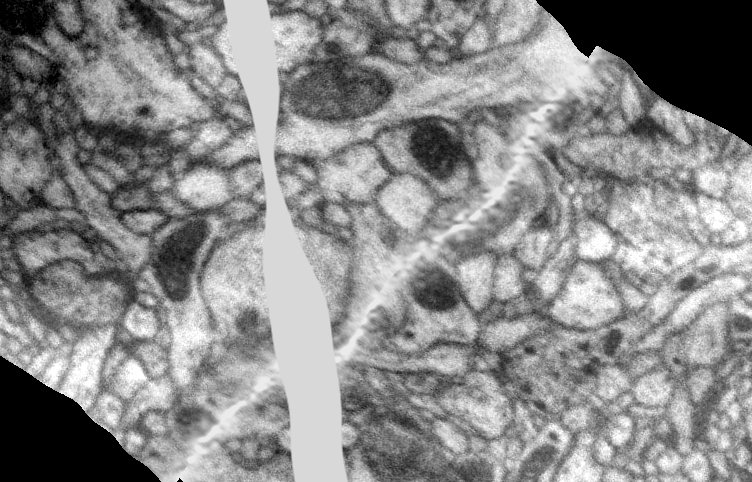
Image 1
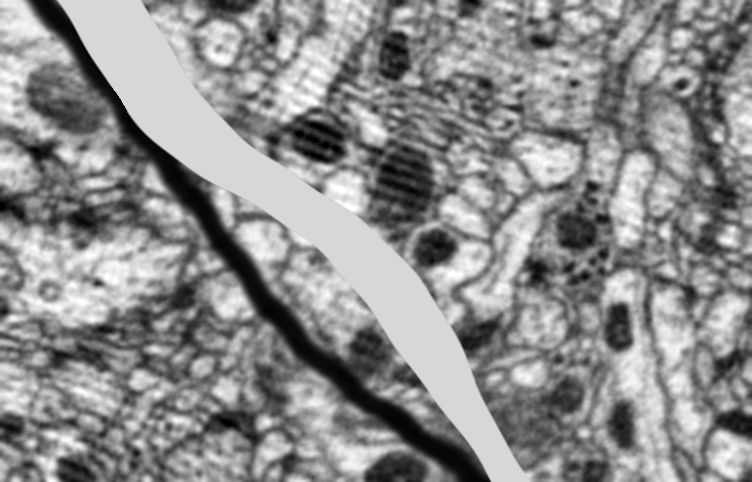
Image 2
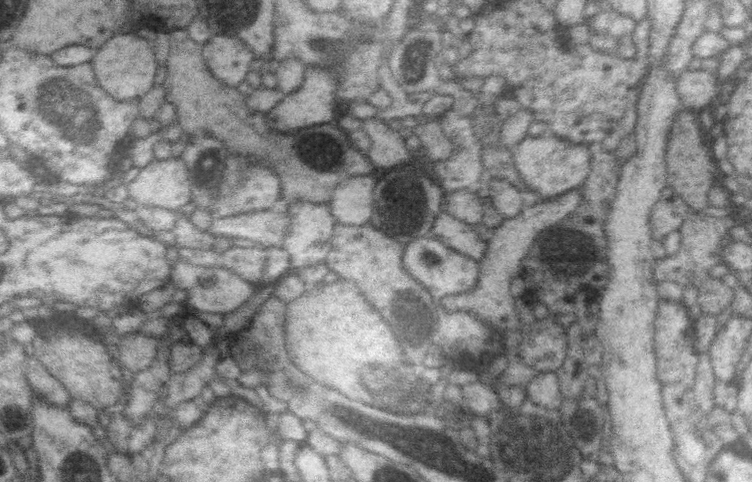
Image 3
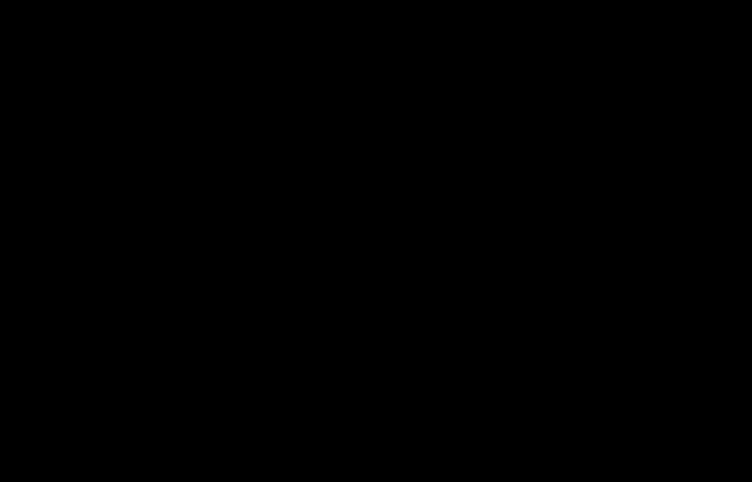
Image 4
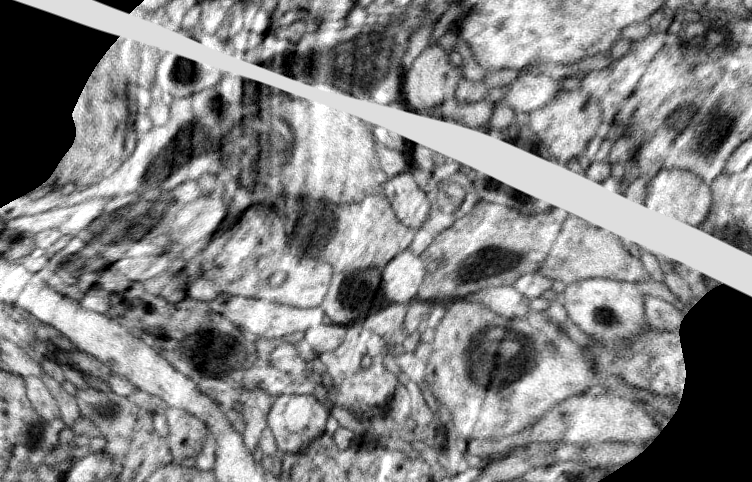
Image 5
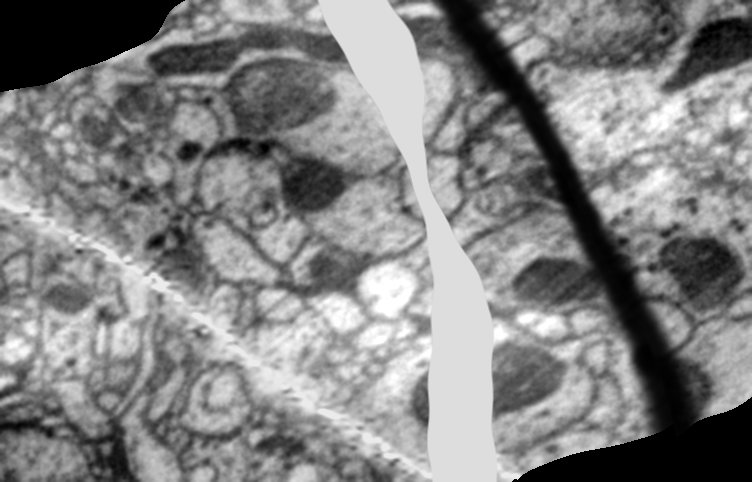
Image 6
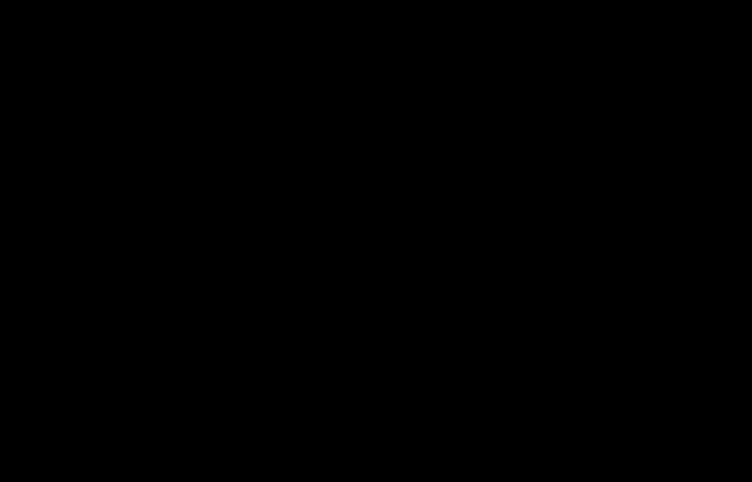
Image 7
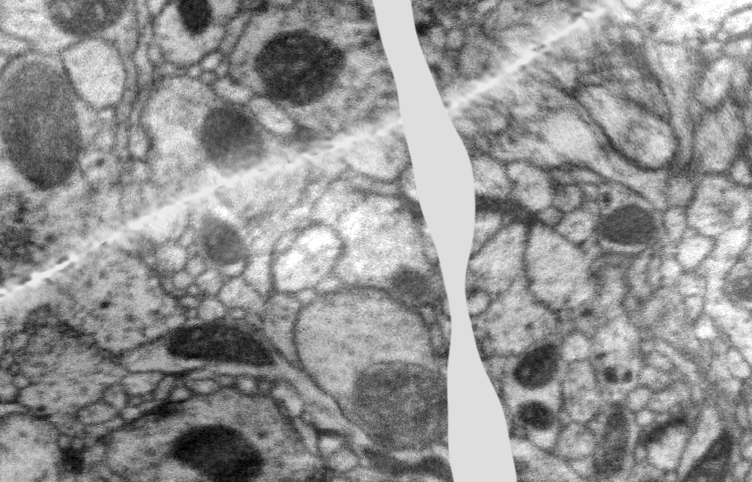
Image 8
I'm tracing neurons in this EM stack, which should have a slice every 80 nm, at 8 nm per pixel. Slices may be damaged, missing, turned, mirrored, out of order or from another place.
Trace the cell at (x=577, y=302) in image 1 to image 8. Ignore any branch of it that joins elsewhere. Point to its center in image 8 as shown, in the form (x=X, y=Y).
(x=628, y=129)

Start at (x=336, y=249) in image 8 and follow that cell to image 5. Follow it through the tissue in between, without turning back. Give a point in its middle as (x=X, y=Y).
(x=412, y=207)

